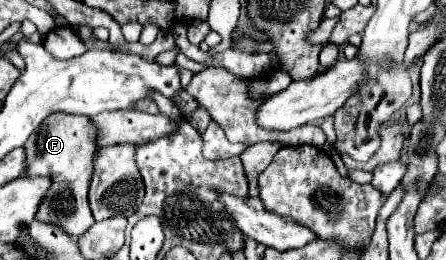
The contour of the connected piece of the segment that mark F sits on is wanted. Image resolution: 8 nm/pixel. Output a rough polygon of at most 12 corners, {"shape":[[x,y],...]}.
{"shape":[[55,112],[25,142],[27,176],[53,178],[37,220],[81,236],[93,124]]}

